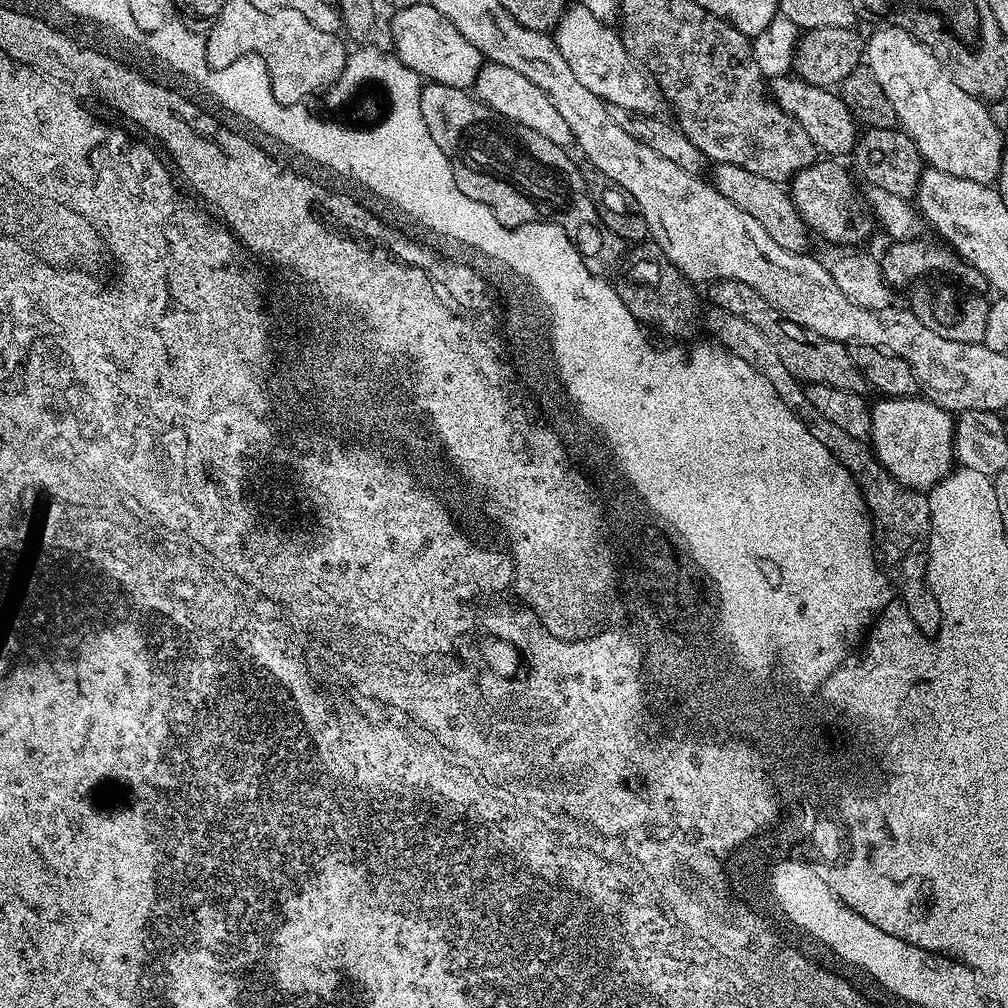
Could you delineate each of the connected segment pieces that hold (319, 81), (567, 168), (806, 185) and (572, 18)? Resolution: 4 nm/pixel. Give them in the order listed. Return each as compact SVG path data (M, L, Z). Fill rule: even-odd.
M292 10L292 24L220 24L220 20L215 16L210 24L209 32L206 32L205 58L208 64L220 64L220 56L232 57L236 59L246 54L255 54L262 58L262 62L269 69L280 75L280 82L273 83L272 93L274 98L278 98L287 104L300 104L307 96L312 96L315 92L323 93L335 84L336 79L342 74L346 51L344 44L339 39L337 33L318 30L314 22L309 22L303 14L298 14L298 10Z
M425 83L420 90L420 113L426 122L426 130L430 130L430 138L434 138L438 150L442 150L442 154L452 162L454 182L462 194L474 198L474 202L482 202L482 206L490 209L508 228L540 221L561 224L586 258L601 252L603 231L597 224L596 207L588 192L572 194L572 168L577 161L568 157L561 145L550 142L550 138L542 138L542 134L538 134L538 130L530 130L530 126L522 126L498 114L476 99L471 91L454 86Z
M820 158L792 177L790 191L792 201L809 229L821 232L828 240L844 246L860 246L874 229L874 220L862 199L862 192L852 181L853 173L832 158Z
M576 2L576 5L565 7L554 29L554 39L558 50L562 52L562 58L569 63L570 70L586 86L586 90L591 90L602 98L609 106L622 106L627 112L633 114L643 114L645 116L655 116L662 108L662 97L660 87L652 81L652 77L647 75L645 69L634 59L632 53L625 47L623 37L605 21L600 20L590 13L590 10L583 6L583 3Z

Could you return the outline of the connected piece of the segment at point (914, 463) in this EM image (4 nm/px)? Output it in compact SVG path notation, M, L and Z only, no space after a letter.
M889 396L877 399L872 409L870 447L880 465L903 488L927 493L946 478L956 460L956 421L934 401L915 396Z

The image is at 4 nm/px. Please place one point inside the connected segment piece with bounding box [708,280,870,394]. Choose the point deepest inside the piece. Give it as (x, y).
(813, 359)

